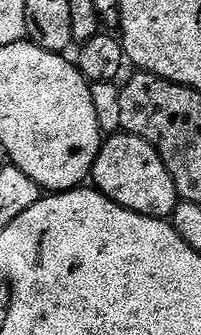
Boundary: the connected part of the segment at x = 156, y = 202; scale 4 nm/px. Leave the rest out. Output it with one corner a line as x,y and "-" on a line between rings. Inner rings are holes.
124,131
112,134
102,144
93,164
91,181
97,192
119,203
127,213
138,213
150,219
172,218
179,200
175,183
155,147
142,137

